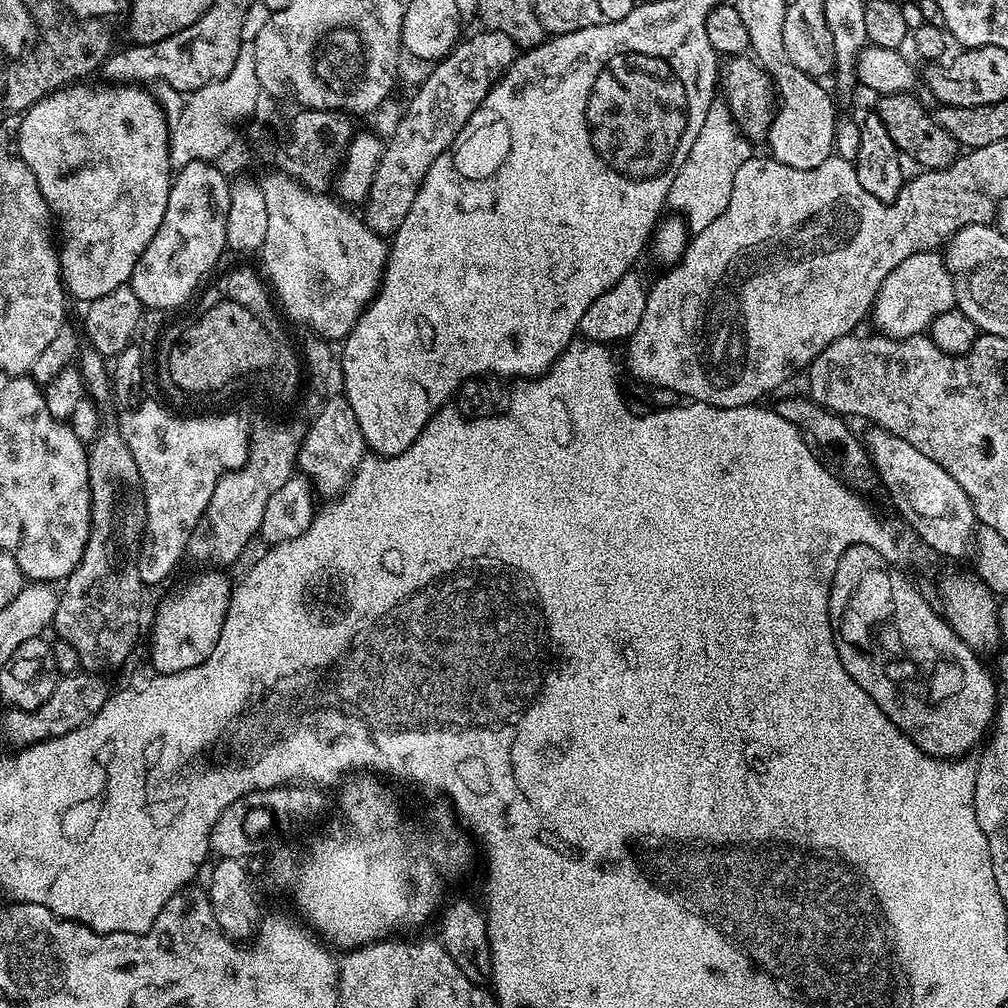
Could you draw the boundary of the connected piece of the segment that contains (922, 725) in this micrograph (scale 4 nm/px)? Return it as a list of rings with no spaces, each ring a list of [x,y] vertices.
[[[855,544],[847,548],[842,554],[836,572],[832,575],[832,589],[828,595],[828,613],[830,614],[830,626],[832,627],[832,641],[836,644],[838,658],[842,662],[842,666],[846,666],[846,674],[850,674],[850,678],[854,678],[854,682],[858,682],[858,686],[862,686],[862,690],[866,690],[866,694],[870,694],[870,698],[879,706],[882,714],[886,714],[886,718],[890,718],[892,726],[898,729],[902,736],[911,738],[912,743],[919,746],[925,757],[937,760],[964,758],[969,755],[968,751],[976,743],[979,745],[985,739],[998,707],[997,681],[994,679],[993,673],[988,673],[980,665],[979,658],[981,657],[977,654],[977,651],[968,647],[966,642],[959,638],[944,616],[926,606],[926,602],[918,594],[915,583],[911,579],[907,580],[885,556],[878,554],[878,550],[874,550],[865,544]]]

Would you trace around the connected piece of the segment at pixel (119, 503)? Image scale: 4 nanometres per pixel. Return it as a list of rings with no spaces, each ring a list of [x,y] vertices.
[[[101,431],[91,442],[88,452],[88,490],[92,498],[90,534],[78,566],[63,581],[52,624],[56,628],[55,635],[70,642],[70,646],[78,650],[80,668],[83,671],[108,674],[111,668],[122,667],[127,662],[128,655],[136,648],[136,639],[140,636],[140,603],[146,592],[136,561],[144,534],[144,487],[140,485],[134,454],[130,454],[119,431]]]

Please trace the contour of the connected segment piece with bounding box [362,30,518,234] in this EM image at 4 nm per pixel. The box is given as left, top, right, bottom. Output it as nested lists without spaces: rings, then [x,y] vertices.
[[[479,30],[472,37],[461,39],[456,47],[435,65],[436,68],[420,84],[420,93],[407,102],[403,116],[398,122],[394,134],[387,137],[384,153],[378,162],[378,170],[374,170],[374,182],[368,191],[368,198],[362,205],[362,219],[374,232],[392,234],[402,222],[406,222],[406,214],[410,214],[410,206],[414,206],[414,198],[434,162],[458,138],[460,131],[475,117],[480,103],[488,97],[488,92],[500,81],[505,70],[516,61],[518,49],[506,34]]]

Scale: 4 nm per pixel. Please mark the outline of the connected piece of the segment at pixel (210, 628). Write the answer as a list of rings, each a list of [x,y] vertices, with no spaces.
[[[200,570],[157,606],[152,620],[152,664],[159,675],[190,670],[210,658],[210,650],[214,650],[218,634],[222,634],[222,622],[232,601],[234,584],[224,575],[220,570]]]

